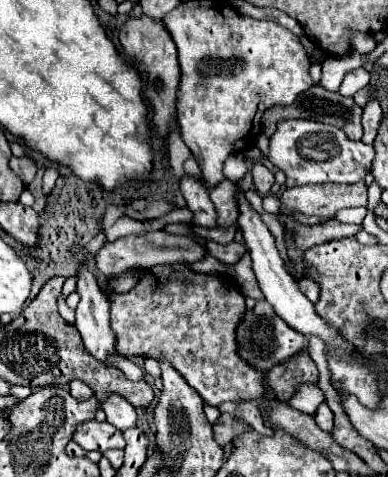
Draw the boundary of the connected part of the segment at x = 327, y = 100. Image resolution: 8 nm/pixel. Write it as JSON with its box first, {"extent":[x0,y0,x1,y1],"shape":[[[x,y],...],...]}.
{"extent":[261,85,363,141],"shape":[[[313,85],[311,89],[301,93],[293,105],[267,109],[261,123],[263,123],[263,133],[273,135],[275,129],[277,129],[277,123],[283,121],[283,119],[313,119],[313,121],[321,121],[321,123],[331,123],[331,125],[343,129],[347,133],[347,137],[357,141],[357,139],[361,139],[361,133],[363,133],[361,115],[363,115],[363,109],[351,97],[343,97],[337,91],[327,91],[321,85]]]}

